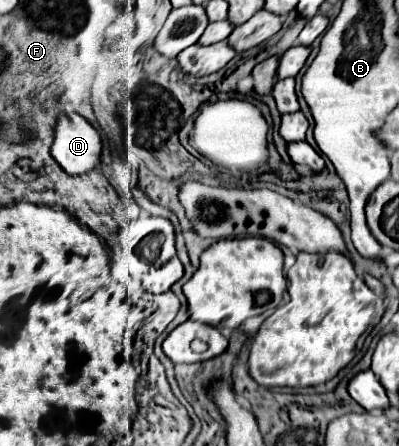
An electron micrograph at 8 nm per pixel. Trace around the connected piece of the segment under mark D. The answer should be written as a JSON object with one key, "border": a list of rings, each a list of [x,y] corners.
{"border":[[[60,115],[52,157],[68,175],[84,175],[100,163],[100,133],[80,115]]]}

